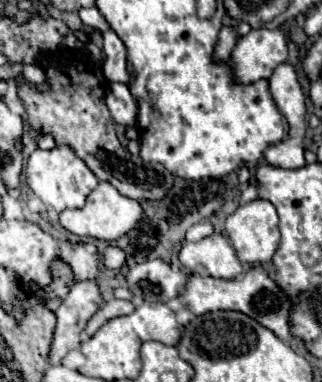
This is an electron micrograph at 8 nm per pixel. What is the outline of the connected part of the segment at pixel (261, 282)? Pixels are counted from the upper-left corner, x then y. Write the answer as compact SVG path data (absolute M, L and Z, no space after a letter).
M254 266L248 272L240 274L236 280L220 280L220 278L210 278L210 276L198 276L190 274L188 284L184 286L184 292L180 292L178 300L194 314L206 314L206 312L216 312L216 310L238 310L268 330L272 330L278 338L282 340L294 340L290 334L290 324L288 324L288 314L290 314L290 302L286 300L284 292L276 286L276 282L270 278L270 274L262 266Z

